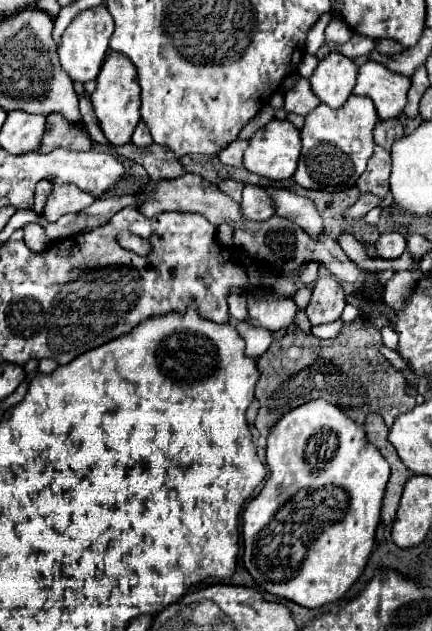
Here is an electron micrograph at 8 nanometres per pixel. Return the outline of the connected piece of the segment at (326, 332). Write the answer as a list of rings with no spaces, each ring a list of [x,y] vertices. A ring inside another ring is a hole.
[[[338,319],[338,321],[332,321],[332,323],[324,323],[324,325],[312,327],[312,335],[320,337],[320,339],[334,339],[342,331],[342,327],[344,327],[344,321]]]

